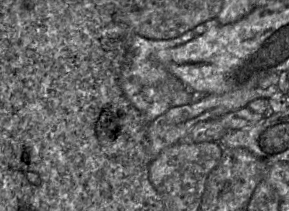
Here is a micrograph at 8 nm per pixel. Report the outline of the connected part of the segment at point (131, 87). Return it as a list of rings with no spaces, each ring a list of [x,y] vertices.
[[[193,30],[169,39],[150,39],[138,34],[131,39],[122,68],[120,85],[126,98],[149,123],[171,108],[171,102],[177,93],[184,90],[183,83],[157,60],[157,53],[190,41],[194,38],[191,31]]]

